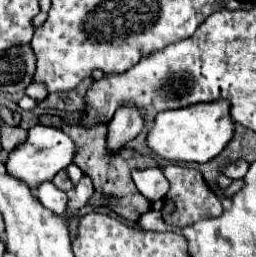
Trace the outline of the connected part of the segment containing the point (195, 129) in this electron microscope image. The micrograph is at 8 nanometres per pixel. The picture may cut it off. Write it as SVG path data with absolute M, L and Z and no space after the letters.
M216 100L180 110L164 110L156 116L146 136L146 146L170 162L208 162L224 150L234 134L234 120L228 108L228 100Z

